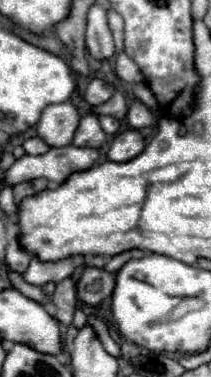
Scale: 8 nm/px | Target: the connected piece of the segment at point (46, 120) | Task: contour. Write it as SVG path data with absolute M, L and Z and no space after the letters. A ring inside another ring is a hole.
M73 102L49 104L37 122L37 132L43 136L43 140L47 140L49 146L71 144L79 120L81 114Z

